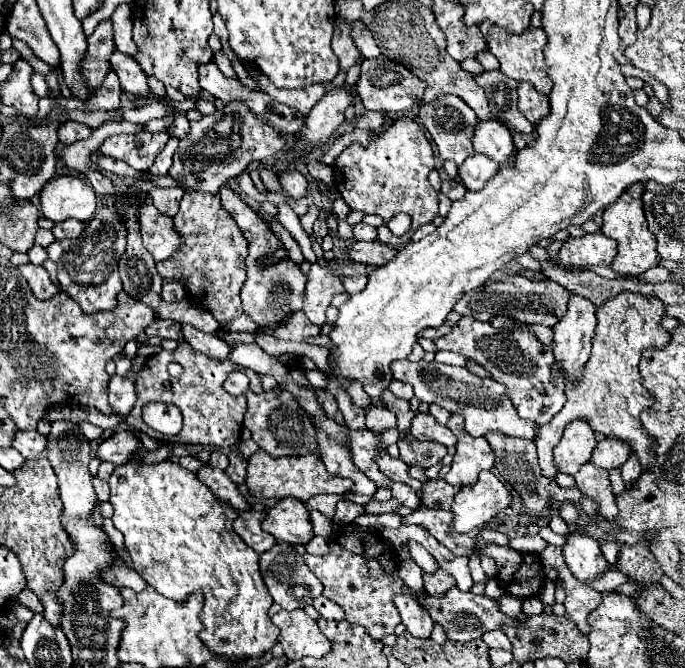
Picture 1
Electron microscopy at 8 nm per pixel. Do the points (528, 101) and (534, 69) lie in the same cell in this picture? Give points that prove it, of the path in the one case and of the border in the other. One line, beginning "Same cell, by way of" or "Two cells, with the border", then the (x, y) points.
Two cells, with the border (520, 83), (524, 81), (531, 82), (531, 84), (535, 85), (537, 92), (540, 92), (541, 94), (548, 96)

